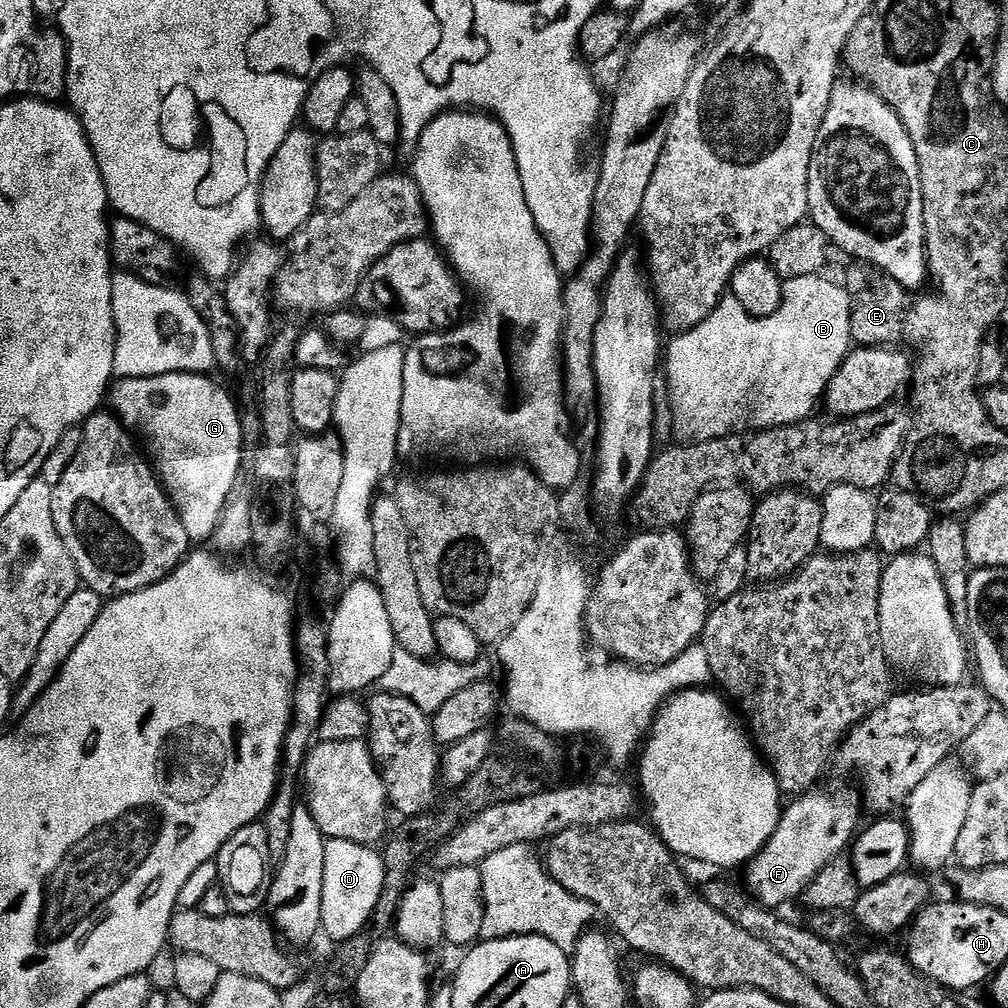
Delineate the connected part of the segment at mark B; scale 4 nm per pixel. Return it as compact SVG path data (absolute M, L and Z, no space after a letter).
M823 275L807 276L806 278L794 278L784 281L784 293L780 308L774 314L770 314L761 320L751 321L748 312L731 294L725 295L719 306L698 326L694 326L689 332L673 335L672 341L666 344L666 368L668 364L668 396L672 399L672 424L676 432L684 442L699 442L702 440L717 440L720 436L739 433L741 430L763 430L766 428L781 428L787 424L797 424L809 419L816 408L816 403L821 403L822 397L828 391L828 384L832 375L842 366L842 362L848 357L848 353L854 347L852 331L850 330L850 310L852 309L852 297L847 287L835 284L832 280L824 280Z

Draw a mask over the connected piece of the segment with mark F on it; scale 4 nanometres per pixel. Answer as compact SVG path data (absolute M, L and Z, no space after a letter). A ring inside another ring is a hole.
M809 790L797 795L793 799L796 801L783 809L778 826L766 846L746 865L749 872L747 887L756 891L755 899L766 908L780 910L791 900L799 901L810 882L814 882L825 866L853 843L861 827L862 800L859 795L820 791Z

